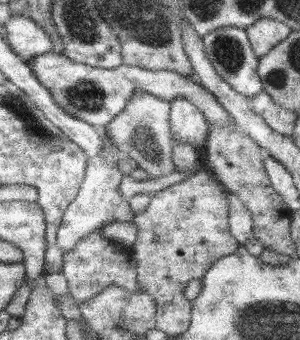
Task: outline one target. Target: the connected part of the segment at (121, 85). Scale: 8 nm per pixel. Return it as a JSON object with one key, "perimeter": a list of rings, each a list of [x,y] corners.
{"perimeter":[[[53,52],[34,56],[28,65],[35,74],[35,79],[49,90],[53,100],[67,114],[91,126],[105,128],[125,108],[127,101],[133,96],[133,91],[143,90],[170,103],[176,98],[186,98],[205,115],[207,122],[220,127],[238,128],[228,119],[228,112],[201,83],[197,82],[195,76],[181,77],[173,70],[149,71],[126,64],[113,69],[97,68]]]}

